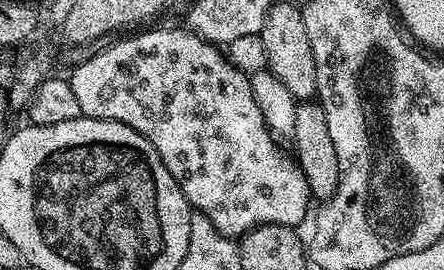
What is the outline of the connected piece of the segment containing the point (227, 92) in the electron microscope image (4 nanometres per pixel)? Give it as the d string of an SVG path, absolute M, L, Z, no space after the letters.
M143 28L130 36L120 37L118 40L115 40L120 40L120 42L115 42L112 46L105 47L100 54L99 51L92 53L90 58L86 58L84 62L80 62L74 67L75 71L69 74L69 81L73 92L77 95L77 100L81 103L83 115L89 118L104 118L110 122L120 122L129 128L133 128L133 132L145 136L145 140L149 140L149 144L153 144L157 156L161 156L165 168L169 168L173 180L177 180L177 184L181 188L185 200L191 205L192 211L203 213L212 222L213 228L225 237L232 240L238 239L240 236L248 234L255 226L260 226L261 224L302 227L301 224L306 218L308 221L309 211L313 206L311 189L305 180L305 176L299 171L298 165L290 157L287 159L283 155L283 150L279 147L282 145L280 145L275 135L271 133L271 129L265 124L265 120L261 116L261 108L257 108L257 100L253 100L250 77L231 65L220 47L207 42L204 38L198 38L197 35L186 28L180 28L180 30L151 29L155 28Z

